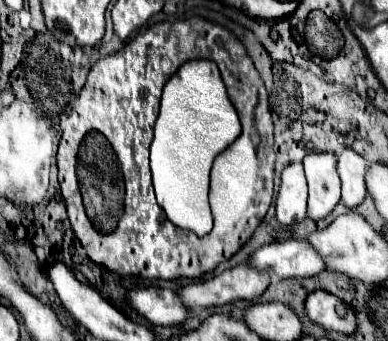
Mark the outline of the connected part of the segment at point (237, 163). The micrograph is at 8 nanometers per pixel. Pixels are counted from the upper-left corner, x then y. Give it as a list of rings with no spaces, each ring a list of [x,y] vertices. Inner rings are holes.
[[[186,19],[186,21],[178,21],[178,23],[158,23],[154,27],[150,27],[148,31],[140,33],[136,39],[132,39],[126,47],[122,47],[118,53],[108,55],[100,61],[96,61],[96,65],[92,67],[88,81],[82,89],[82,93],[78,95],[70,115],[66,117],[66,121],[62,123],[62,139],[58,145],[58,179],[60,179],[60,189],[62,189],[62,199],[68,207],[68,219],[72,223],[72,229],[76,233],[76,237],[80,239],[80,243],[84,245],[84,249],[88,251],[88,257],[100,265],[104,265],[106,269],[126,277],[126,275],[136,275],[136,277],[144,277],[144,279],[180,279],[180,277],[200,277],[212,269],[216,269],[222,261],[228,261],[258,229],[258,225],[262,223],[262,219],[266,217],[266,211],[272,203],[272,193],[274,193],[274,123],[272,123],[272,111],[270,111],[270,103],[268,103],[268,93],[266,87],[252,63],[252,59],[248,57],[244,45],[236,39],[234,33],[230,33],[226,27],[206,21],[206,19]],[[190,59],[212,59],[218,63],[220,73],[224,75],[224,83],[228,83],[228,95],[234,103],[234,107],[238,109],[240,115],[240,123],[242,123],[242,135],[226,149],[222,151],[216,159],[214,159],[214,167],[212,167],[212,177],[210,177],[210,195],[212,195],[212,217],[214,217],[214,231],[208,237],[196,237],[184,229],[176,229],[168,217],[164,215],[164,211],[158,207],[156,197],[154,197],[154,187],[152,187],[152,179],[150,179],[150,167],[148,167],[148,151],[150,151],[150,143],[152,143],[152,135],[154,135],[154,121],[158,117],[158,105],[160,105],[160,95],[162,95],[162,87],[166,85],[166,81],[176,73],[176,69],[190,61]]]

